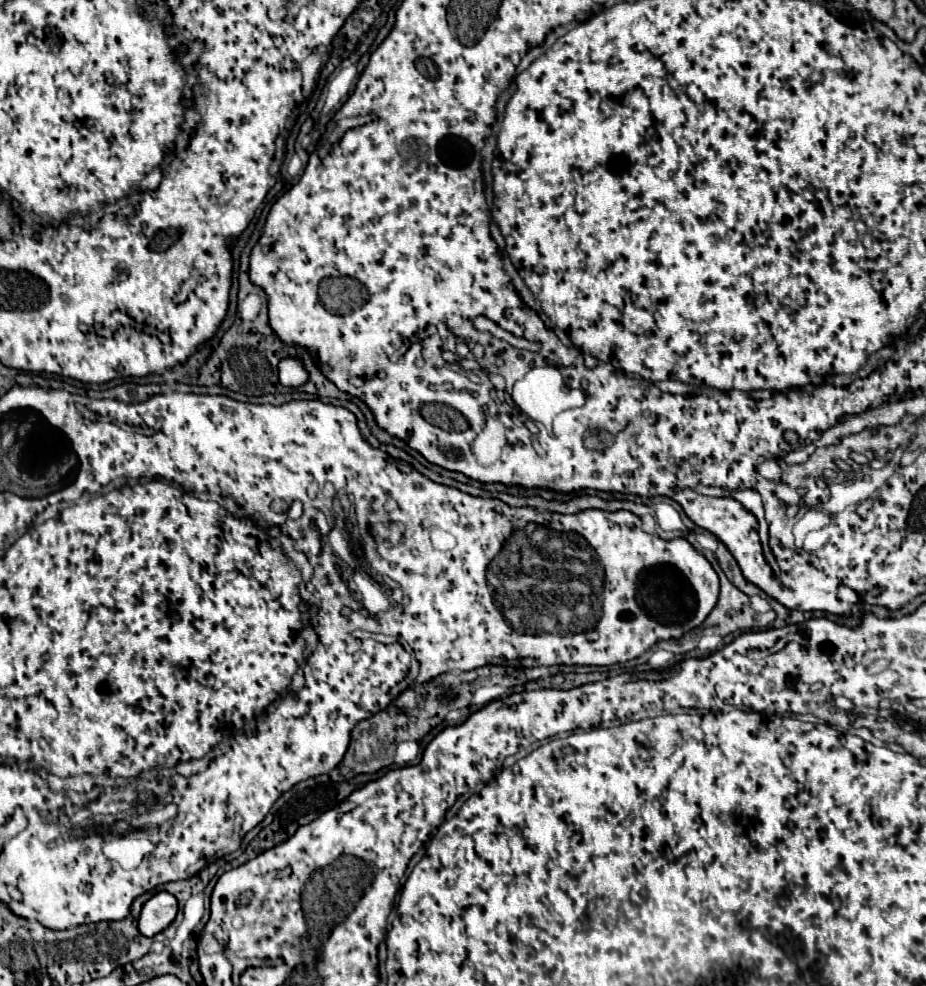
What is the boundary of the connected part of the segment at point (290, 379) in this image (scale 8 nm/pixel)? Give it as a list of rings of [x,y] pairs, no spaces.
[[[290,358],[282,360],[278,370],[280,370],[280,382],[282,382],[284,386],[294,388],[294,386],[300,386],[300,384],[304,384],[304,382],[308,380],[306,370],[304,370],[302,364],[296,362],[296,360],[290,360]]]

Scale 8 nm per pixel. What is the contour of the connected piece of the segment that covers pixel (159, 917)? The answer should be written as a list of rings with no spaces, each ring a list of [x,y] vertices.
[[[158,892],[144,904],[138,920],[138,930],[144,936],[154,938],[172,924],[176,914],[178,914],[176,896],[172,896],[170,892]]]

